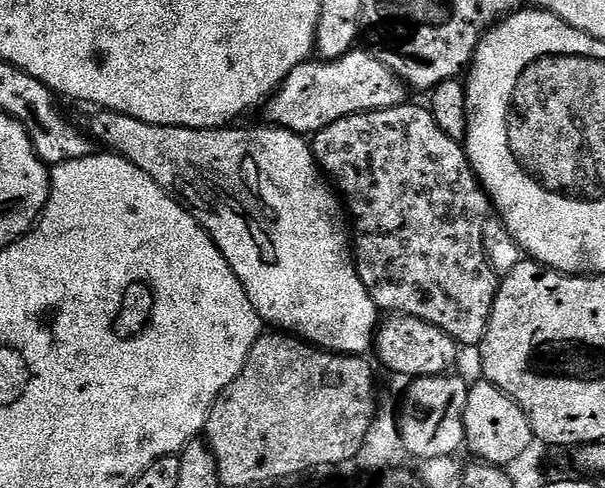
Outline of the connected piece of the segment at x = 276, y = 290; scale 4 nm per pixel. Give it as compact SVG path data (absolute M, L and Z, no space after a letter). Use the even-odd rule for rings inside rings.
M98 110L90 120L89 135L95 141L107 144L111 153L122 156L128 162L140 166L168 193L173 200L178 201L186 213L191 216L201 228L210 236L211 242L224 254L228 266L232 266L236 278L244 286L248 294L248 302L256 310L256 314L271 329L281 330L283 333L296 336L299 340L322 348L326 352L341 352L344 356L362 356L366 351L373 349L376 344L376 329L380 324L380 310L375 306L374 300L368 294L364 282L358 273L356 257L352 247L352 232L348 227L348 216L344 211L343 201L339 193L328 183L319 163L314 158L314 149L297 132L290 132L286 128L265 126L266 128L238 128L227 126L225 128L179 128L177 123L171 122L168 126L156 126L148 122L140 122L131 116L119 112Z

